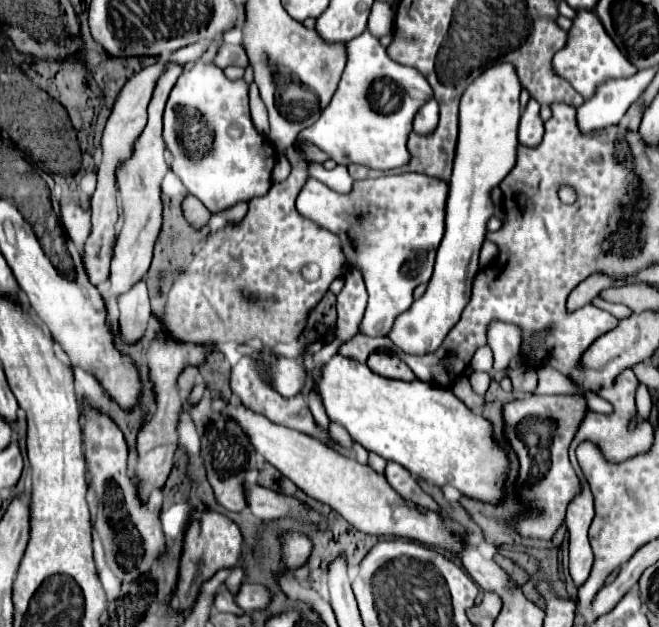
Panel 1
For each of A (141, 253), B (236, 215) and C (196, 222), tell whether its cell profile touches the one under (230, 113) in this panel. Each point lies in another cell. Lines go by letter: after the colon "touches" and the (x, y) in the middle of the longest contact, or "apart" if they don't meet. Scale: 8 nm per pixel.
A: touches (171, 90)
B: touches (231, 206)
C: touches (202, 204)

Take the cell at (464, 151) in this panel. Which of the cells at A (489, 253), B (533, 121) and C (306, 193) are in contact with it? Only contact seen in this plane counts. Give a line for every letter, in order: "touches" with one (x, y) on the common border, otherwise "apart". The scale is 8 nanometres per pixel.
A: touches (479, 254)
B: touches (517, 128)
C: touches (443, 234)

